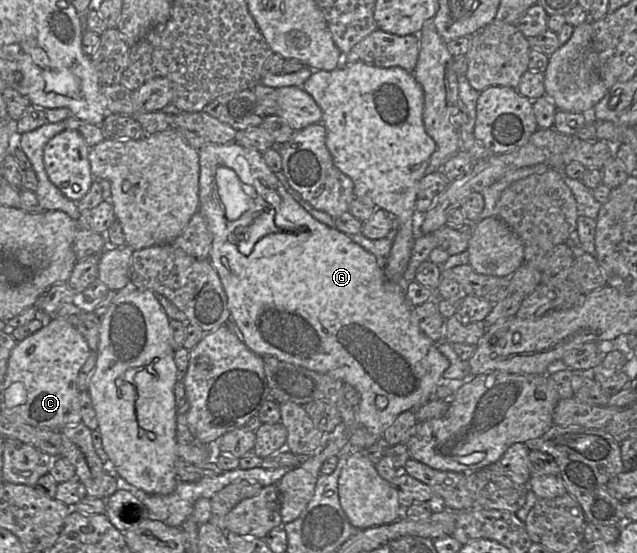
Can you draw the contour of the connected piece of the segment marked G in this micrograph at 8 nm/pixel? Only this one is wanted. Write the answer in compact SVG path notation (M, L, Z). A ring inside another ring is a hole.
M236 142L229 144L210 144L202 147L199 151L199 212L205 218L208 229L212 234L212 247L210 251L210 261L216 269L225 294L227 296L227 305L230 311L230 319L238 326L242 340L245 345L256 355L260 357L272 356L280 361L291 363L306 369L327 375L334 379L338 379L344 383L352 385L360 394L360 402L355 407L355 414L358 422L360 422L370 434L374 436L383 436L384 430L404 411L414 410L434 398L434 393L439 386L439 381L443 373L449 367L450 363L436 347L433 342L419 328L417 317L414 313L414 307L407 298L407 290L399 283L389 280L384 269L377 264L376 257L363 249L361 246L353 242L350 237L336 228L330 228L313 218L298 202L296 202L285 188L279 182L275 174L267 166L263 159L262 153L255 149L244 147ZM224 166L232 169L238 175L243 190L247 195L251 195L251 191L257 196L261 196L275 210L275 224L283 230L264 237L257 242L248 256L243 255L238 250L238 232L242 231L241 219L244 214L235 221L229 221L225 215L225 209L218 200L217 185L215 174L218 167ZM384 396L387 399L387 405L383 409L376 407L376 397Z

